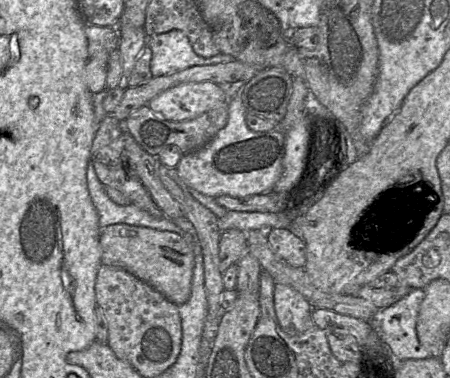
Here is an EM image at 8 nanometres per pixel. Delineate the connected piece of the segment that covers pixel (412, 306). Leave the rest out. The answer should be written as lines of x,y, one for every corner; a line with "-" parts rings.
414,288
395,304
378,310
370,320
394,361
431,357
420,343
416,330
424,297
424,289

